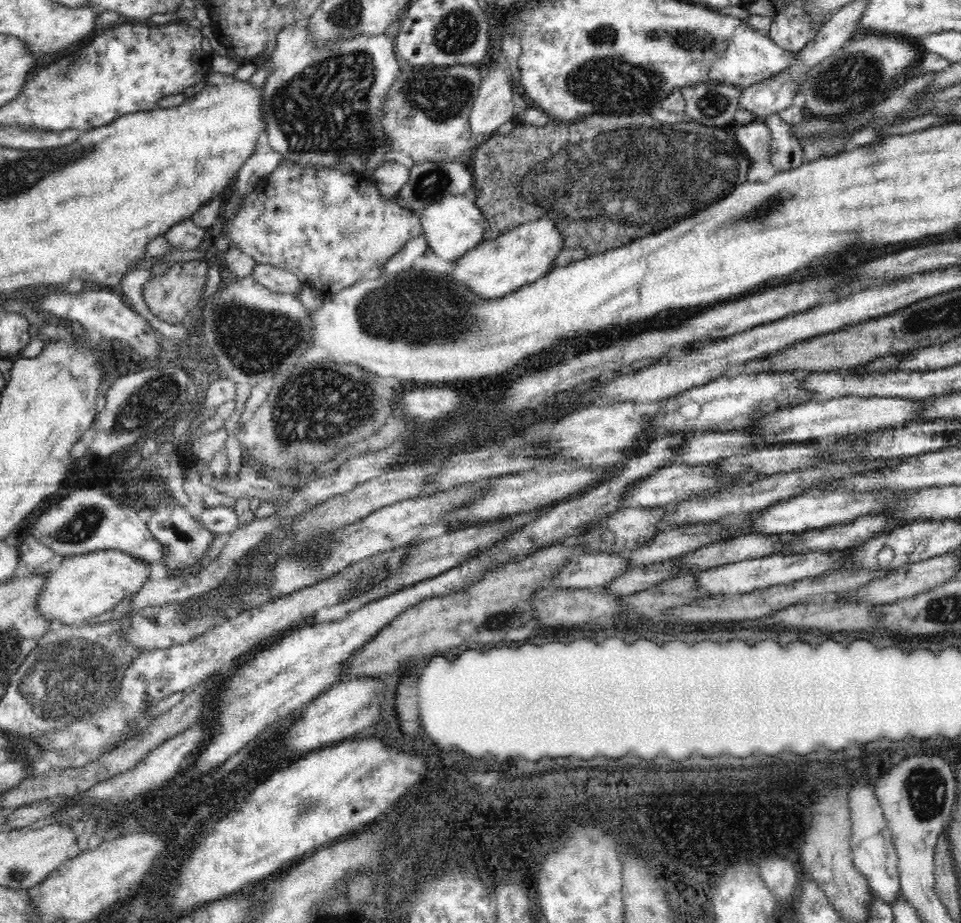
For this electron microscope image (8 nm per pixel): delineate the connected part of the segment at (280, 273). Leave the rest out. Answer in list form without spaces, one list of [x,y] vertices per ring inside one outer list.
[[[258,263],[251,275],[258,284],[275,293],[298,295],[304,286],[293,272],[288,272],[273,264]]]

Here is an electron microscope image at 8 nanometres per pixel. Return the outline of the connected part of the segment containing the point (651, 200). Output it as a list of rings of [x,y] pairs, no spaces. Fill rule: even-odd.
[[[640,112],[640,114],[635,115],[591,114],[578,121],[549,120],[544,126],[517,123],[508,136],[493,135],[484,144],[479,144],[471,157],[474,159],[472,174],[473,188],[476,193],[475,206],[484,213],[484,219],[488,221],[488,227],[485,230],[486,239],[496,238],[498,235],[520,226],[520,224],[527,224],[540,220],[540,218],[548,218],[552,220],[552,223],[556,225],[556,229],[563,236],[563,246],[566,249],[583,248],[587,250],[586,254],[589,254],[589,256],[599,255],[613,248],[627,245],[634,240],[634,236],[644,237],[650,235],[652,230],[671,228],[682,220],[710,208],[713,203],[728,196],[734,188],[747,182],[747,174],[752,164],[746,157],[746,153],[740,149],[738,142],[734,140],[734,134],[730,138],[721,127],[709,127],[696,123],[694,120],[662,125],[650,115],[650,112]],[[586,218],[588,218],[588,222],[596,220],[596,228],[586,226]]]

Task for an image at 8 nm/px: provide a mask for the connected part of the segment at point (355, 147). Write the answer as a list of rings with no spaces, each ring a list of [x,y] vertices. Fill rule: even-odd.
[[[306,21],[290,24],[290,26],[283,28],[283,30],[277,34],[276,46],[267,59],[269,61],[266,62],[266,69],[270,69],[272,74],[268,76],[263,87],[264,94],[262,94],[262,111],[264,111],[266,138],[270,138],[269,146],[278,152],[284,161],[290,161],[298,165],[312,166],[314,168],[326,168],[331,164],[346,162],[346,165],[353,168],[354,173],[362,173],[373,171],[378,165],[385,163],[388,160],[386,156],[388,156],[389,152],[393,151],[390,149],[390,141],[386,139],[384,129],[381,128],[384,113],[380,112],[380,108],[382,108],[382,96],[388,96],[388,94],[390,94],[390,88],[392,88],[392,84],[396,82],[396,76],[398,76],[398,72],[400,72],[394,47],[395,39],[385,34],[354,36],[354,38],[348,38],[348,40],[340,40],[338,44],[315,44],[315,40],[311,38],[311,34],[309,34],[309,30],[307,29]],[[370,86],[376,86],[376,94],[368,94]]]

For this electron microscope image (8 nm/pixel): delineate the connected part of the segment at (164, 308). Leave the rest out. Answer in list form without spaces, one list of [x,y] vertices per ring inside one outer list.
[[[194,259],[192,261],[179,261],[171,266],[162,276],[151,277],[142,290],[142,296],[150,311],[164,322],[182,325],[184,316],[194,310],[194,306],[201,300],[206,281],[208,280],[208,265],[206,261]]]

